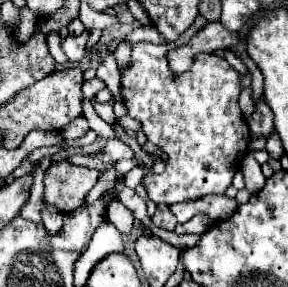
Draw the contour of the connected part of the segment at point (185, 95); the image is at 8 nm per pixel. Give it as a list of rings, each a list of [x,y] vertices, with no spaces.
[[[198,17],[174,43],[136,43],[132,47],[130,65],[120,71],[122,97],[128,115],[138,119],[148,141],[168,155],[164,173],[144,177],[146,191],[156,205],[190,201],[204,197],[206,193],[224,193],[232,183],[240,161],[248,153],[250,129],[238,105],[242,75],[218,55],[196,55],[192,69],[180,75],[174,75],[168,67],[166,51],[182,47],[202,25],[204,19]]]

